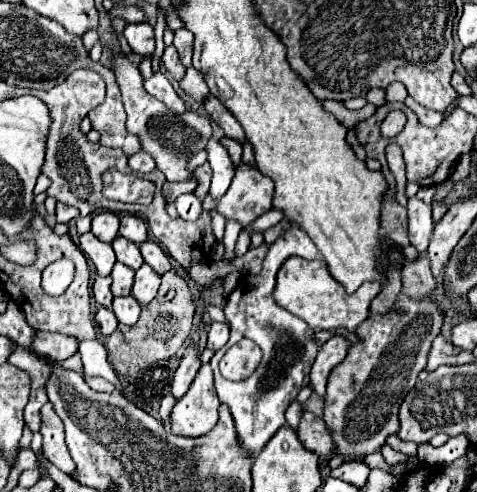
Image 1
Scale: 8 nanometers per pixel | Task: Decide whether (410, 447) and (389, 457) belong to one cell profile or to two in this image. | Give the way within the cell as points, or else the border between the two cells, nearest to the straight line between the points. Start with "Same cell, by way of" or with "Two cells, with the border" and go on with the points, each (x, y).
Two cells, with the border (387, 445), (390, 445), (394, 450), (397, 450), (398, 452), (401, 452), (402, 454), (408, 456)

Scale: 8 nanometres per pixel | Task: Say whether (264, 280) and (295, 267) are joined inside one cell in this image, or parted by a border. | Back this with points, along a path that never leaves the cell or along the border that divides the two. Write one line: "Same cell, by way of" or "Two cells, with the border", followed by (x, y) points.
Two cells, with the border (292, 312), (281, 307), (274, 298), (278, 270), (292, 256), (299, 256), (305, 259), (318, 259), (321, 257)

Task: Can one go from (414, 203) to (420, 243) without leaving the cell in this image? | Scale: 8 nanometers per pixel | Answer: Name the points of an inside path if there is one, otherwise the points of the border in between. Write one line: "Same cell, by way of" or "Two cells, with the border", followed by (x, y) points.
Same cell, by way of (422, 208)

